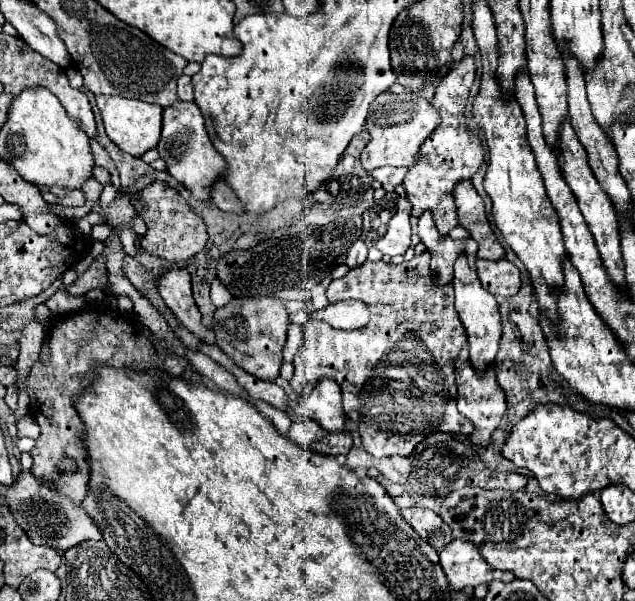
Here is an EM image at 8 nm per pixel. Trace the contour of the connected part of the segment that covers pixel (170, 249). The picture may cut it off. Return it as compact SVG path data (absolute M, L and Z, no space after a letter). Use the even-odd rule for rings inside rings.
M153 182L139 192L139 200L135 204L141 204L141 202L147 204L147 212L143 214L143 220L147 224L147 234L143 236L143 242L141 242L145 252L161 256L169 262L183 262L205 248L207 244L205 224L175 190L167 188L161 182Z

